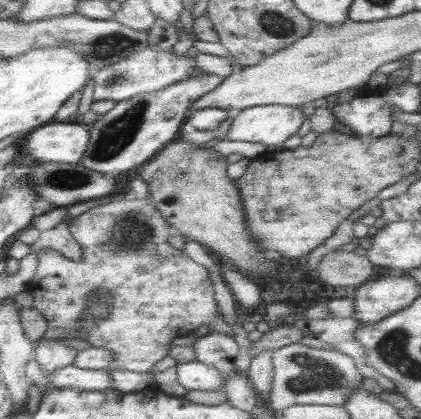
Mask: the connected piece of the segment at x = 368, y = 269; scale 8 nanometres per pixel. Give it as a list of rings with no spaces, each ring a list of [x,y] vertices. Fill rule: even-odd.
[[[339,248],[323,256],[316,267],[317,275],[323,283],[337,287],[361,286],[373,273],[373,264],[354,252],[342,252]]]

